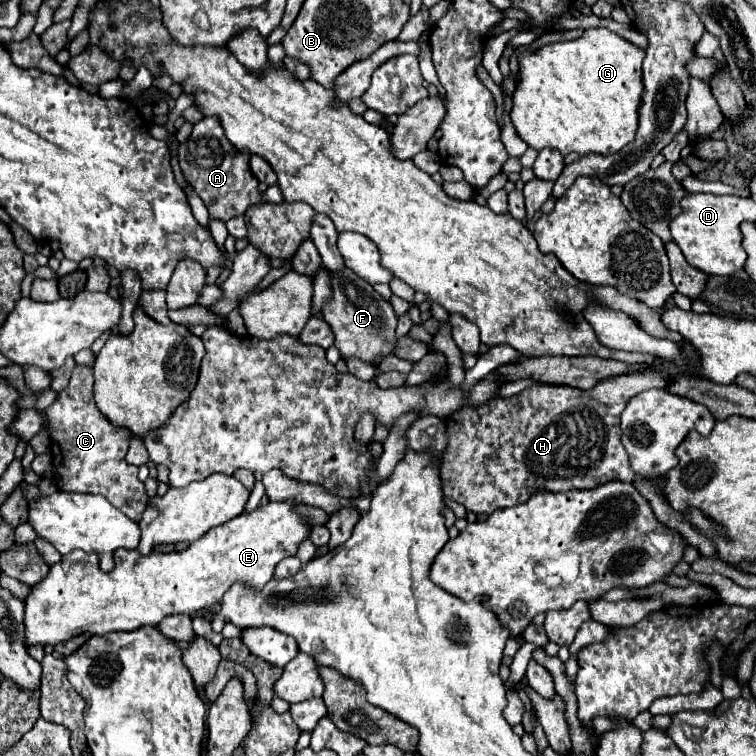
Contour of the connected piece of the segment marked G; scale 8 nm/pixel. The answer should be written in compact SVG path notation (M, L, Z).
M589 28L583 32L581 38L577 40L571 40L571 42L555 42L555 44L547 44L547 46L541 46L539 50L531 52L523 52L519 56L519 84L513 92L513 110L511 110L511 120L513 120L513 126L517 130L517 134L535 150L543 150L543 148L557 148L561 154L571 154L571 152L577 152L581 156L585 154L603 154L603 156L609 156L609 154L617 154L625 144L633 142L633 136L637 132L637 108L641 108L641 92L645 90L643 84L641 84L641 62L643 62L643 54L645 50L627 42L625 38L609 32L607 28Z

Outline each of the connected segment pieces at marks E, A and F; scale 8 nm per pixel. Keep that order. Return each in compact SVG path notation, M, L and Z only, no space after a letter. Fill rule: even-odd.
M269 502L265 506L259 506L251 514L241 514L237 516L237 520L229 520L229 524L221 524L205 532L201 540L195 540L183 552L171 552L171 554L151 552L149 556L141 556L137 554L137 550L119 548L117 552L113 552L115 568L111 572L101 572L95 552L73 550L71 554L65 554L59 564L51 566L45 580L41 580L31 588L31 594L25 600L25 644L29 646L57 644L83 632L105 636L107 632L117 632L117 630L131 632L141 626L155 628L169 614L193 616L201 610L211 608L213 604L221 604L225 592L235 582L243 582L253 586L255 590L261 590L273 578L275 566L285 556L293 556L301 540L305 540L307 536L309 536L309 524L305 524L293 512L291 502L289 504Z
M205 116L193 126L189 140L179 146L179 164L185 178L209 208L211 218L229 220L233 216L245 214L245 210L253 204L283 202L281 188L277 188L277 184L267 188L265 194L259 192L259 182L249 168L249 152L239 152L237 148L233 148L233 144L229 144L217 116Z
M345 268L333 274L333 296L325 304L323 318L331 326L335 334L335 346L339 348L343 358L359 358L373 366L381 364L385 356L393 354L397 348L397 314L389 300L379 296L367 280L361 280L353 270Z

